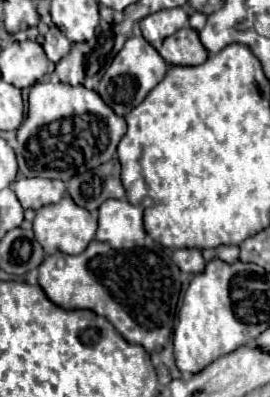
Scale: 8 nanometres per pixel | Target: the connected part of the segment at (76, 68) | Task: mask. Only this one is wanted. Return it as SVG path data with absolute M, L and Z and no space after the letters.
M86 42L73 43L69 55L65 55L65 59L61 59L61 61L57 63L55 73L59 75L59 79L61 79L63 83L69 83L69 85L79 85L79 83L83 83L87 53L90 53L90 51Z

